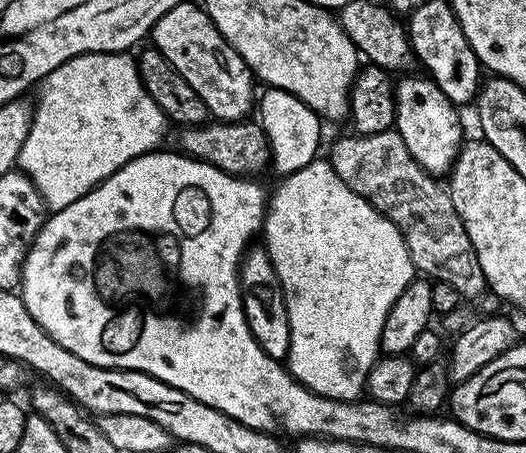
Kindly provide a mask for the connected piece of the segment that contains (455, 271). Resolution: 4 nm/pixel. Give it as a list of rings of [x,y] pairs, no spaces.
[[[389,130],[369,136],[347,135],[341,140],[334,141],[332,153],[327,153],[326,156],[338,178],[342,178],[342,182],[346,182],[346,186],[350,186],[354,194],[370,202],[374,210],[378,210],[386,219],[394,222],[394,226],[406,242],[413,269],[417,273],[441,284],[454,286],[454,290],[458,290],[458,294],[465,301],[478,299],[483,292],[486,292],[482,266],[478,266],[478,254],[474,254],[470,234],[466,234],[466,226],[462,226],[462,218],[458,218],[458,210],[454,210],[454,202],[448,196],[447,187],[437,177],[422,170],[418,162],[414,162],[410,150],[406,150],[406,142],[402,142],[402,134]]]

